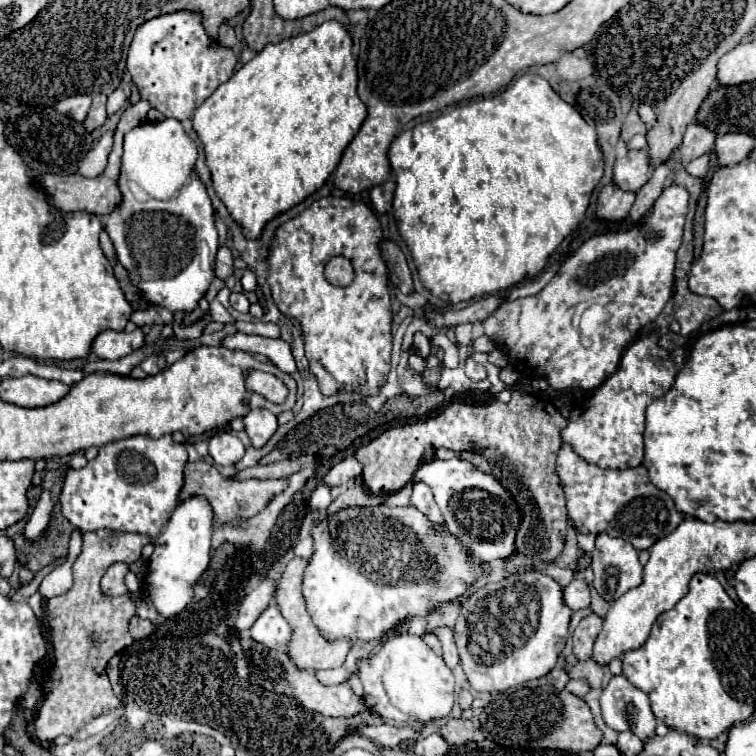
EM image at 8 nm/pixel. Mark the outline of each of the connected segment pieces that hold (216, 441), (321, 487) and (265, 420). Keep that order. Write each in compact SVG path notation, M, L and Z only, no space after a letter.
M218 432L218 434L214 434L210 444L208 444L208 450L210 450L210 456L214 458L214 462L218 466L232 466L232 464L236 464L246 452L246 448L240 442L240 438L236 434L232 434L232 432Z
M318 484L318 488L314 490L312 498L310 498L310 506L318 512L326 512L326 508L330 506L332 496L330 496L330 488L326 484Z
M252 410L248 416L244 416L246 432L252 440L254 448L262 448L278 430L278 420L270 410Z

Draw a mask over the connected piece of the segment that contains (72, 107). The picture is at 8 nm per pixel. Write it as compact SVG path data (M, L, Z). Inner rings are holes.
M76 94L76 96L68 96L62 98L56 104L56 110L60 110L62 114L68 114L70 118L76 118L78 122L82 122L88 114L88 108L92 104L92 98L88 94Z

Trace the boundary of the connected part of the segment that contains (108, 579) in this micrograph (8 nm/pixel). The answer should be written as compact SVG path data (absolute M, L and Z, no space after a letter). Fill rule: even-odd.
M112 564L108 572L102 576L100 588L104 596L122 596L128 594L128 588L124 584L124 576L128 572L128 564Z

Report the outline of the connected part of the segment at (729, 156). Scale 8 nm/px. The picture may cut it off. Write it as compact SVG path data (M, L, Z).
M724 134L716 138L716 156L720 166L740 164L754 148L754 138L748 134Z

